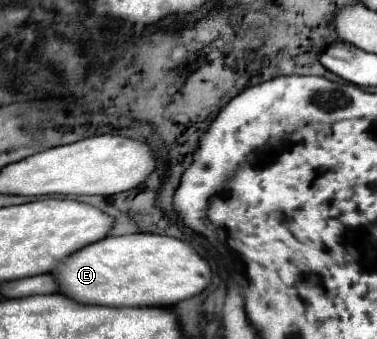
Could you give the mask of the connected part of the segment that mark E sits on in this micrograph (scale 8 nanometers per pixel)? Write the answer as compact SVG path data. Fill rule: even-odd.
M155 233L105 237L67 257L53 273L61 293L79 303L109 307L177 305L179 301L199 295L211 283L211 267L193 245Z

